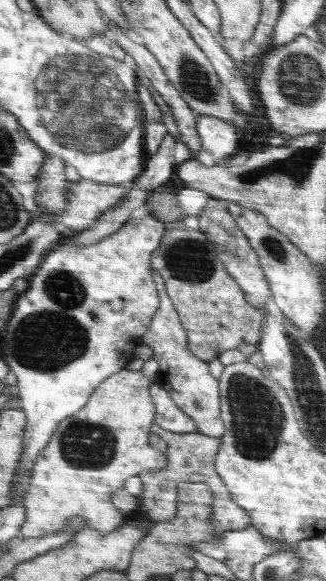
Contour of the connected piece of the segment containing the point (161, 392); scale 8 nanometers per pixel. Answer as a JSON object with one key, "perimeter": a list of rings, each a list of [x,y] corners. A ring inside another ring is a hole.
{"perimeter":[[[153,387],[152,394],[157,404],[158,415],[157,424],[164,430],[184,434],[187,432],[197,432],[194,428],[194,420],[186,416],[176,404],[171,400],[170,394],[164,388]]]}

